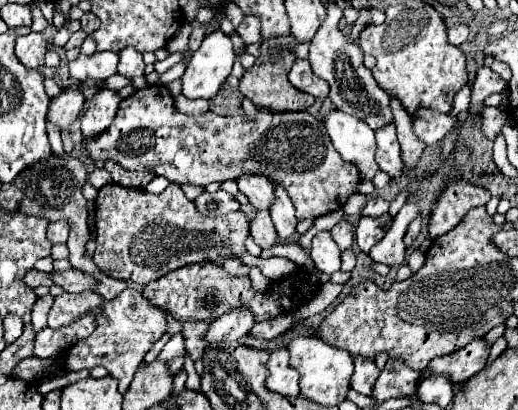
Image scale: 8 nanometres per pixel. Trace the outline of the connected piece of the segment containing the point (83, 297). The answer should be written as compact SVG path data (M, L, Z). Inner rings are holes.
M127 288L123 294L115 300L105 300L99 294L71 294L65 292L55 298L53 308L49 312L49 328L59 330L61 326L73 324L77 318L93 312L95 314L95 330L89 338L83 338L75 342L71 348L67 348L65 356L61 358L61 368L65 372L81 370L81 368L95 368L103 366L107 372L119 380L119 390L125 392L137 366L143 362L149 348L167 332L167 316L169 312L153 306L149 300L141 296L137 288Z

